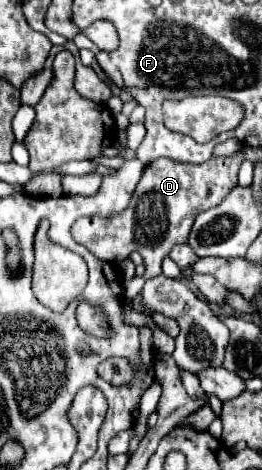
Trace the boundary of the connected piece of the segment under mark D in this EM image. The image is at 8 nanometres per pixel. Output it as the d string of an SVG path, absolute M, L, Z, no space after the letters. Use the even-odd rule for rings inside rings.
M241 151L235 157L217 157L201 165L179 163L165 157L151 161L149 165L145 165L145 171L141 175L141 181L137 183L127 213L109 219L81 219L77 225L73 225L73 237L77 243L85 245L93 255L109 263L119 263L133 251L137 251L143 257L147 267L145 274L123 281L125 298L134 299L147 279L161 275L161 263L169 255L169 251L179 243L187 243L195 217L219 205L237 185L237 169L241 161Z

